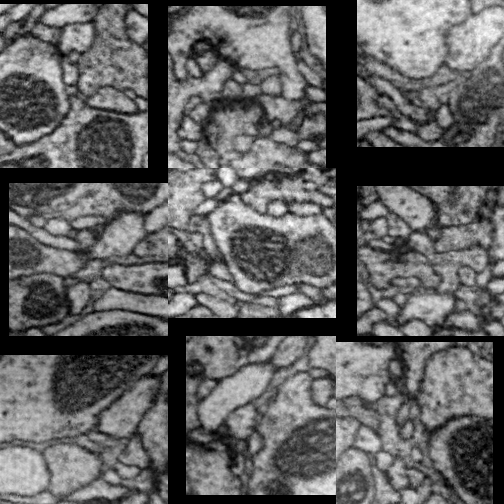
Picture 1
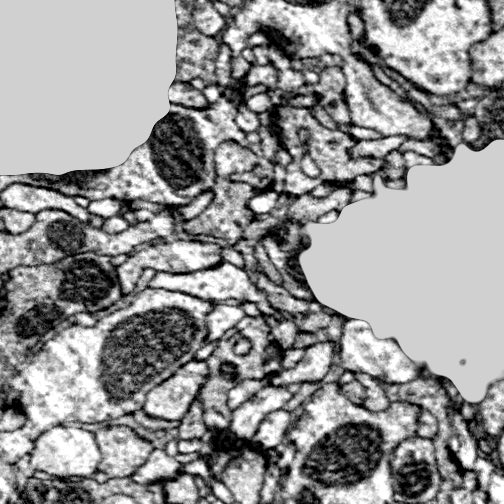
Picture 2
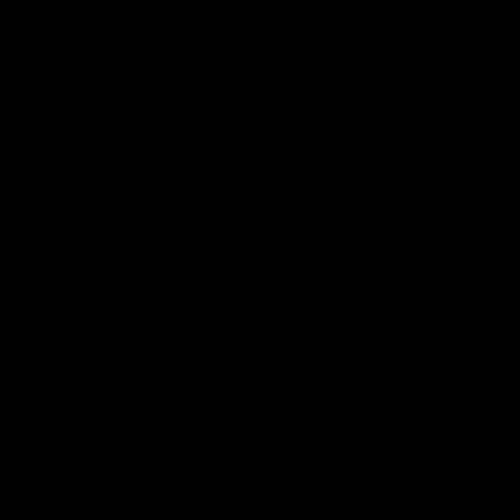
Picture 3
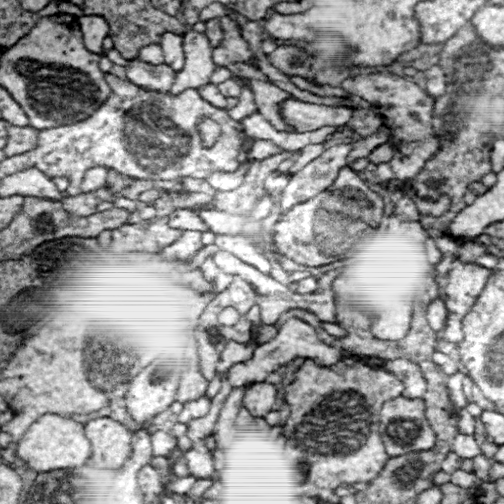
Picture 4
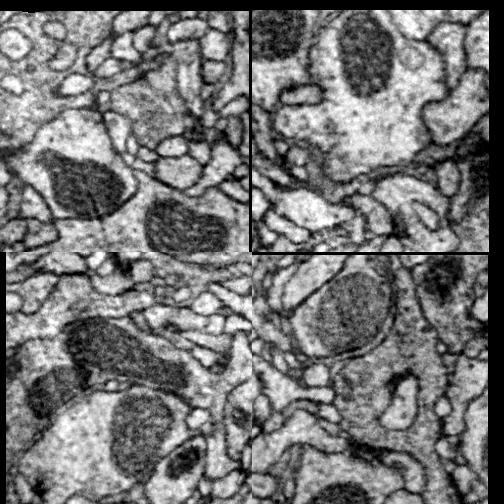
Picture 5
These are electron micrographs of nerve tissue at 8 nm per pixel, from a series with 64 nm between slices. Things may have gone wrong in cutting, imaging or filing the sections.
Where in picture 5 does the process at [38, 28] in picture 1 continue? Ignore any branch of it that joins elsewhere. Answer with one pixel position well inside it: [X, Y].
[153, 104]

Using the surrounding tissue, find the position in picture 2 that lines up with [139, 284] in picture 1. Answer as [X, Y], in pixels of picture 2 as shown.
[183, 266]

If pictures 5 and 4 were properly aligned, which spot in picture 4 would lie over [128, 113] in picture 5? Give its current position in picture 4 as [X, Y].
[104, 19]

